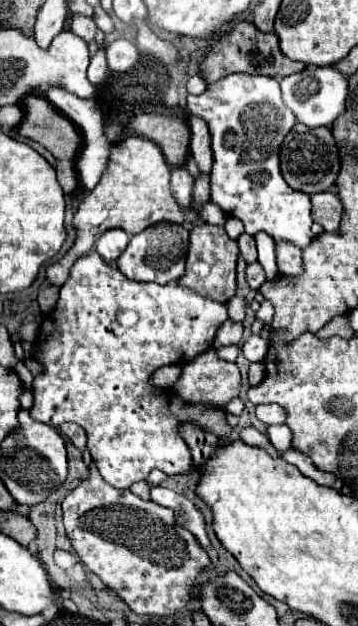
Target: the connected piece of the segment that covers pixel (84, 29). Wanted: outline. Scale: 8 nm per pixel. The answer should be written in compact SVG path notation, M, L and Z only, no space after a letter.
M74 16L70 30L72 30L76 36L80 36L82 40L86 40L88 44L90 44L90 42L94 40L94 36L96 36L96 24L94 24L92 18L86 18L86 16Z

